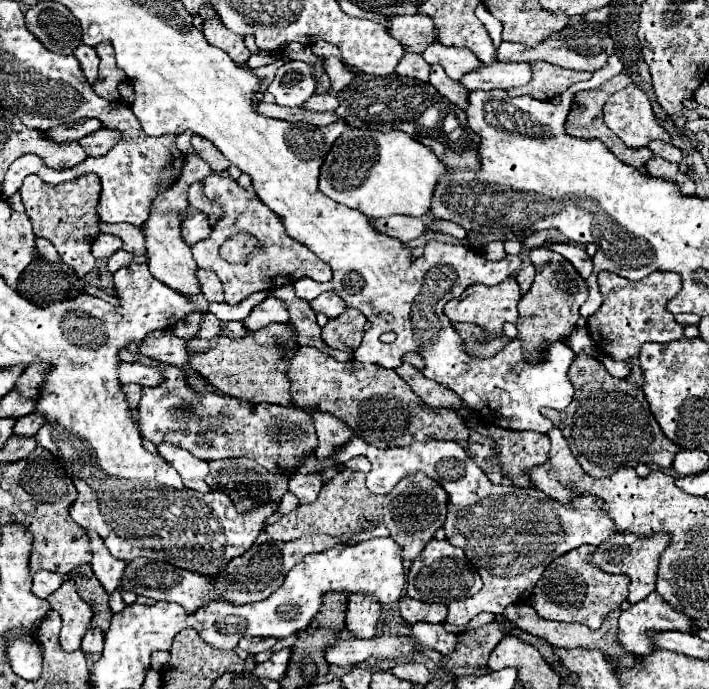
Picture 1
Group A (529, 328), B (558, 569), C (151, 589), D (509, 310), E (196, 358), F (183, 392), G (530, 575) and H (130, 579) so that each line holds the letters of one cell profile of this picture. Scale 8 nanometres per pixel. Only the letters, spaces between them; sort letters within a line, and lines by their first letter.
A
B
C H
D
E
F
G

